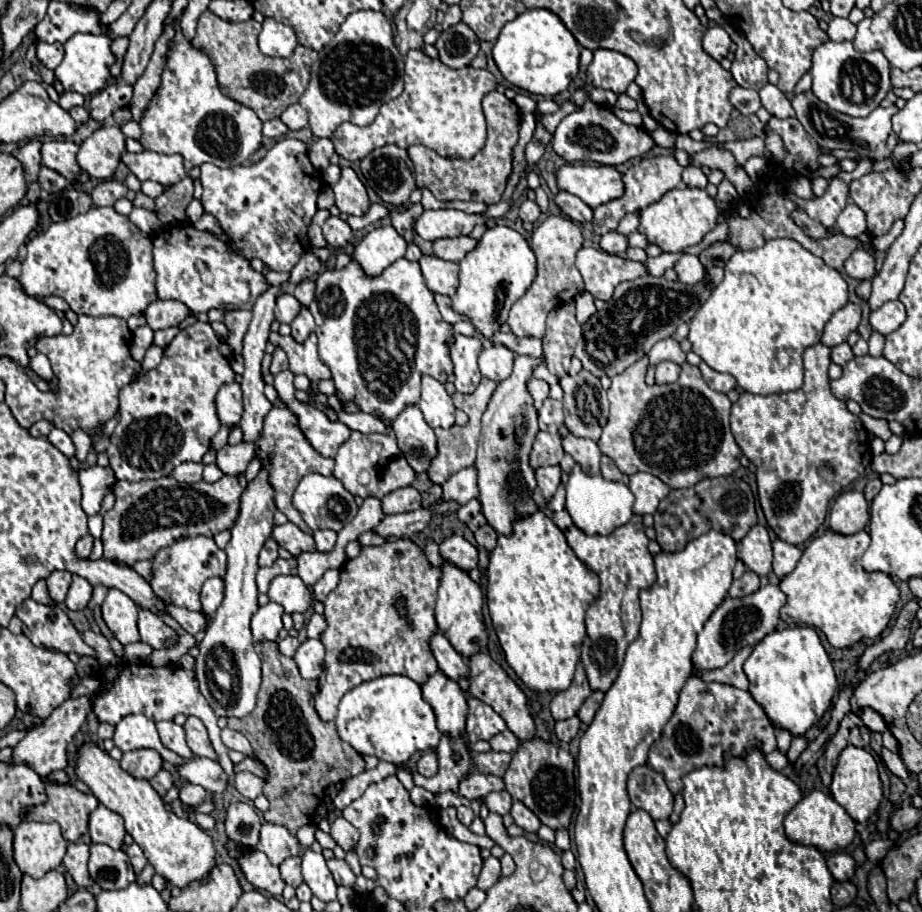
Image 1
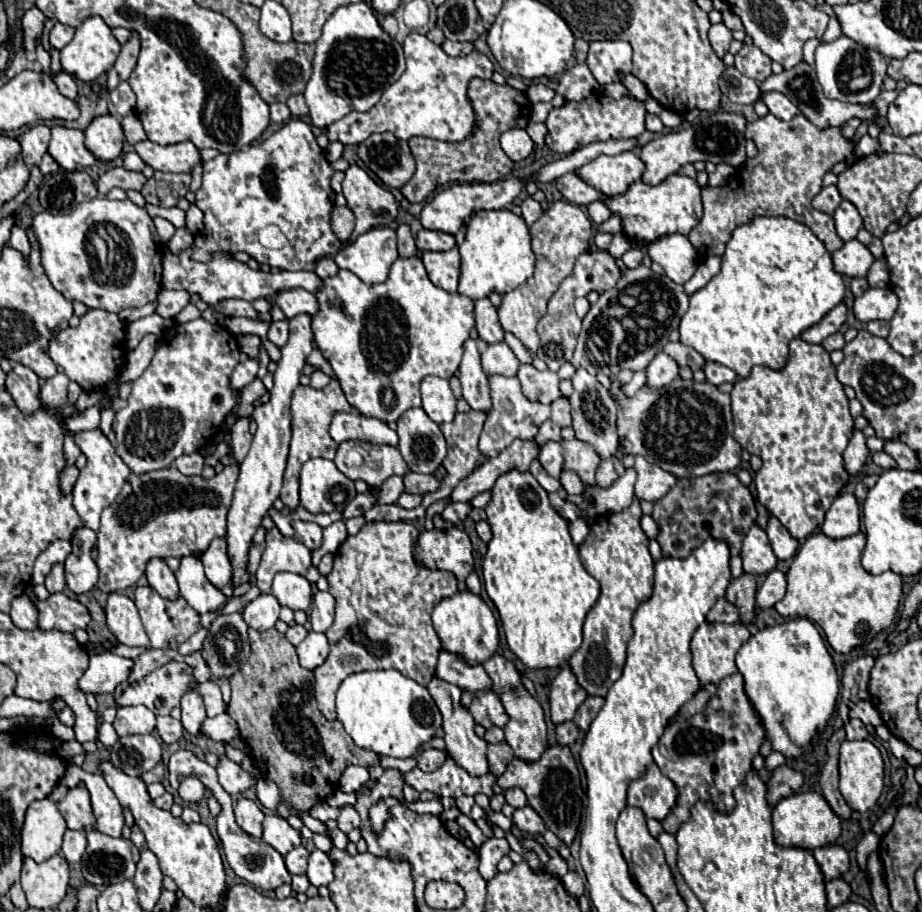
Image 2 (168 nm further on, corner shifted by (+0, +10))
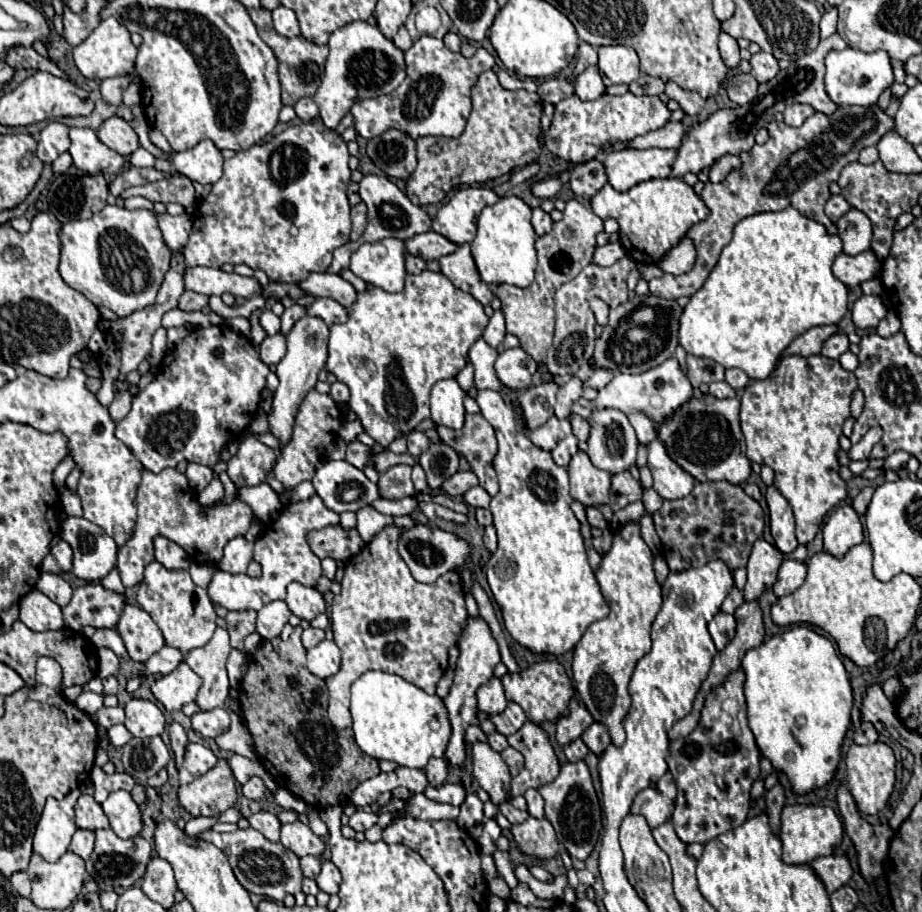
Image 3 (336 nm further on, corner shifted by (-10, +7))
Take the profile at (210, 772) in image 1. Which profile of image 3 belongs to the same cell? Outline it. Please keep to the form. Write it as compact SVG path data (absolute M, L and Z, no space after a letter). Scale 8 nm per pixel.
M251 777L245 785L243 785L243 795L247 797L247 799L253 799L253 801L261 801L261 799L265 799L265 785L263 785L263 781L259 779L259 777Z

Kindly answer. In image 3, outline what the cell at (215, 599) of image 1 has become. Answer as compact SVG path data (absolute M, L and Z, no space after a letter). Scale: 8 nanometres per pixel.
M235 537L225 545L225 555L219 563L219 569L227 573L245 573L247 565L253 559L253 543L245 537Z

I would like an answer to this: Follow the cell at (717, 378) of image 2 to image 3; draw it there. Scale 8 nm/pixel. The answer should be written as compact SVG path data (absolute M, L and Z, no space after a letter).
M727 369L725 371L725 381L733 387L733 389L745 389L749 383L749 377L741 371L741 369Z

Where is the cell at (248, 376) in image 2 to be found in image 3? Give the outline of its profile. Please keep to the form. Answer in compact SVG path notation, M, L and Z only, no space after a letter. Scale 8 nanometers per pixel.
M277 331L275 335L267 335L263 339L263 343L259 345L259 353L261 353L261 359L267 363L267 365L277 365L283 355L285 355L285 333L283 331Z

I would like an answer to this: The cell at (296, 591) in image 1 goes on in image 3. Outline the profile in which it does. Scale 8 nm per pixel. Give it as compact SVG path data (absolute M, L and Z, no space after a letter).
M291 583L287 587L285 603L289 605L293 615L305 621L313 621L319 613L325 613L323 595L315 587L305 587L301 583Z

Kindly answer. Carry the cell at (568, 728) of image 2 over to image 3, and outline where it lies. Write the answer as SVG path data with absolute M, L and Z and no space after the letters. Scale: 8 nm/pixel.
M575 739L573 743L569 743L565 747L565 755L567 755L569 761L583 761L587 753L589 753L589 749L587 749L587 745L581 739Z

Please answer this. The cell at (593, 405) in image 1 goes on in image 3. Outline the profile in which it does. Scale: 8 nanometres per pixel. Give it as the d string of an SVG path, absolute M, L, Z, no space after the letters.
M601 409L601 411L593 411L593 415L589 417L591 423L591 435L589 435L589 449L587 455L591 459L591 463L597 469L607 471L609 475L621 473L621 471L629 471L635 465L635 457L637 457L637 435L635 429L631 427L627 415L623 415L617 409Z

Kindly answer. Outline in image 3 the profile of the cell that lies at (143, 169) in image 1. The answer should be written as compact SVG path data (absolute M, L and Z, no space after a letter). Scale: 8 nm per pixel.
M205 139L193 149L173 153L173 167L185 177L207 185L207 183L219 181L221 167L223 167L223 155L215 147L213 141Z

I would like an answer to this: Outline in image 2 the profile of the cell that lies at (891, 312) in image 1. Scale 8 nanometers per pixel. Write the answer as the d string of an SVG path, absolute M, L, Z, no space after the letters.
M869 288L861 298L855 298L853 312L857 320L871 322L871 320L885 320L889 322L897 312L899 298L891 288Z

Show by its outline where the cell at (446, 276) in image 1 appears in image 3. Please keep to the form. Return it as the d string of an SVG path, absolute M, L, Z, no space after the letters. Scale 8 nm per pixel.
M467 243L459 245L459 249L455 253L441 257L439 265L441 265L441 273L445 277L449 277L449 281L455 287L471 293L483 305L491 303L493 291L489 289L487 283L481 281L479 271L475 269L475 261L473 261L471 249L469 249Z

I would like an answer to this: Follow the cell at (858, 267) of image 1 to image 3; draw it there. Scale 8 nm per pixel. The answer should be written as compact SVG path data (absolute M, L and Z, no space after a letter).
M863 251L859 255L839 253L833 263L833 275L847 287L855 287L867 279L873 279L879 267L881 263L877 261L873 251Z

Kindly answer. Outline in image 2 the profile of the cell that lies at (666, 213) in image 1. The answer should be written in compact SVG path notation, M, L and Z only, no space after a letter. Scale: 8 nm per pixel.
M671 174L667 180L663 180L657 186L647 186L643 182L635 182L625 194L607 198L605 200L611 212L619 214L623 220L625 234L633 240L643 242L655 242L661 236L669 234L683 234L687 236L693 226L701 220L703 204L701 204L701 186L695 178Z

